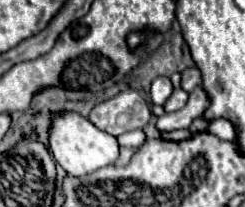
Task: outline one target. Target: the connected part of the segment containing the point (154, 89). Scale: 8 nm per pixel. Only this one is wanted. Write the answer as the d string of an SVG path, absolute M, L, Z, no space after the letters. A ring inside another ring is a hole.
M169 77L153 79L153 83L151 83L151 101L155 105L163 105L167 101L167 97L171 95L171 91L173 91L173 87L171 87Z

